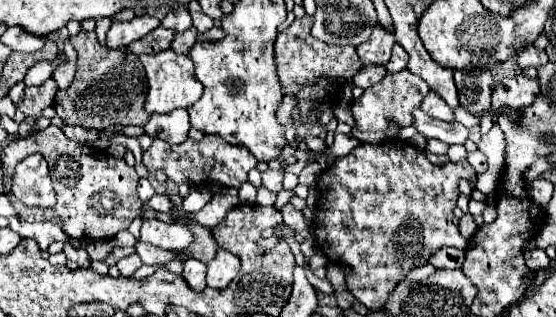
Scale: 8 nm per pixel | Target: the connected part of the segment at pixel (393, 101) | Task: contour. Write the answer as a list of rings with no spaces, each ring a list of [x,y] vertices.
[[[409,70],[385,74],[385,78],[379,84],[367,88],[361,94],[361,98],[357,98],[351,104],[351,112],[355,118],[355,126],[357,126],[355,130],[359,130],[359,132],[387,132],[387,118],[395,118],[395,122],[399,126],[411,126],[413,124],[411,112],[421,106],[421,100],[427,96],[427,92],[429,92],[427,82],[417,78]]]

